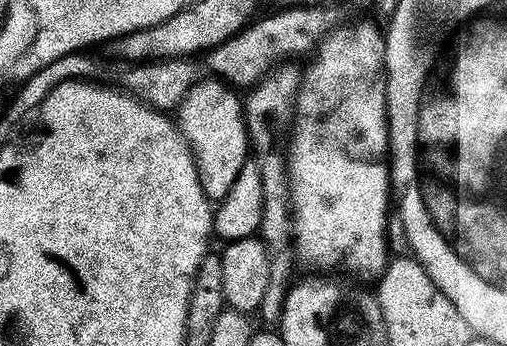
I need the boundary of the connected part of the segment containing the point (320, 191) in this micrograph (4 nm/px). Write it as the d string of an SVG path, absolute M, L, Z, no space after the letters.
M377 24L343 25L319 44L307 72L304 70L301 75L289 152L291 214L295 217L295 258L302 266L304 263L307 267L316 267L319 273L331 273L334 267L344 267L359 281L375 281L381 275L379 247L387 243L387 206L393 203L393 179L389 174L386 53L387 40Z

